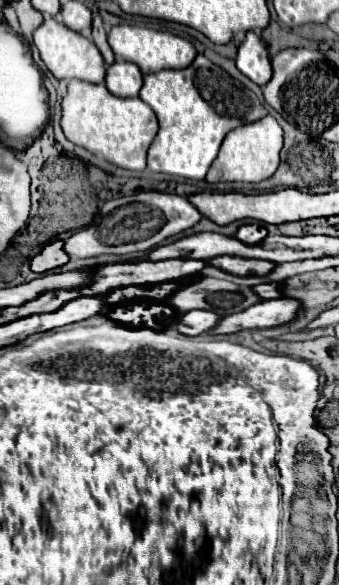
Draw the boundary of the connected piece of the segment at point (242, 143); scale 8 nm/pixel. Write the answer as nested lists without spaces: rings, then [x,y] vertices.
[[[268,115],[256,123],[242,125],[230,135],[226,135],[220,153],[216,161],[212,163],[206,181],[208,183],[218,183],[218,181],[242,181],[242,183],[260,183],[268,177],[274,175],[280,163],[280,149],[282,149],[282,127],[278,121]]]

